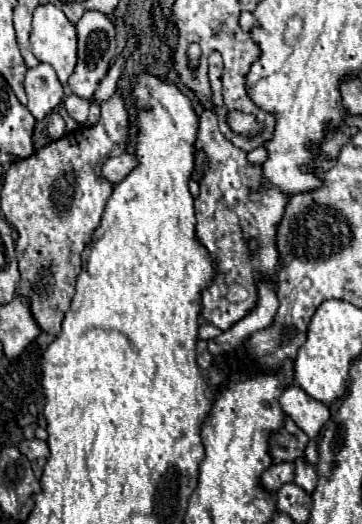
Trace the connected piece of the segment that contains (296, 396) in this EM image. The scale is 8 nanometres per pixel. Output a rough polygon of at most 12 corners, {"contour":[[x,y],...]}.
{"contour":[[292,384],[280,406],[310,438],[304,458],[318,462],[316,436],[330,418],[326,404]]}

